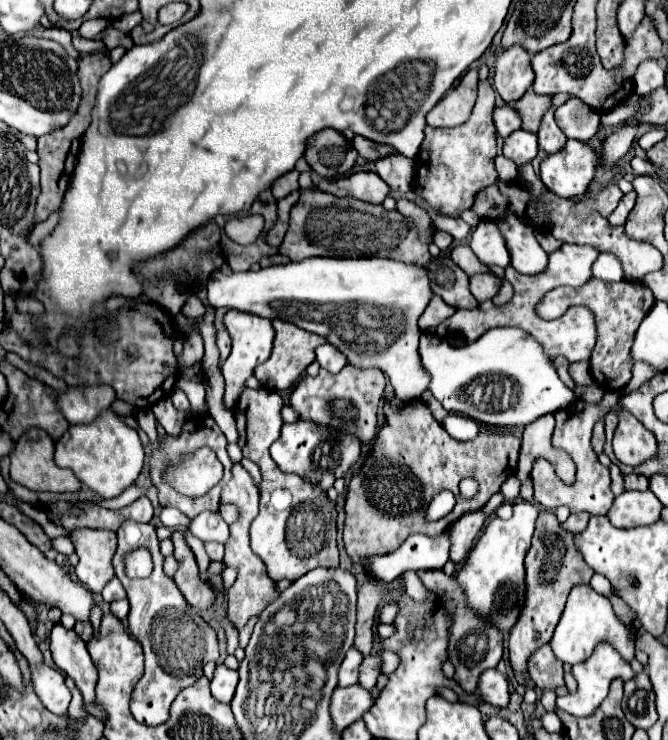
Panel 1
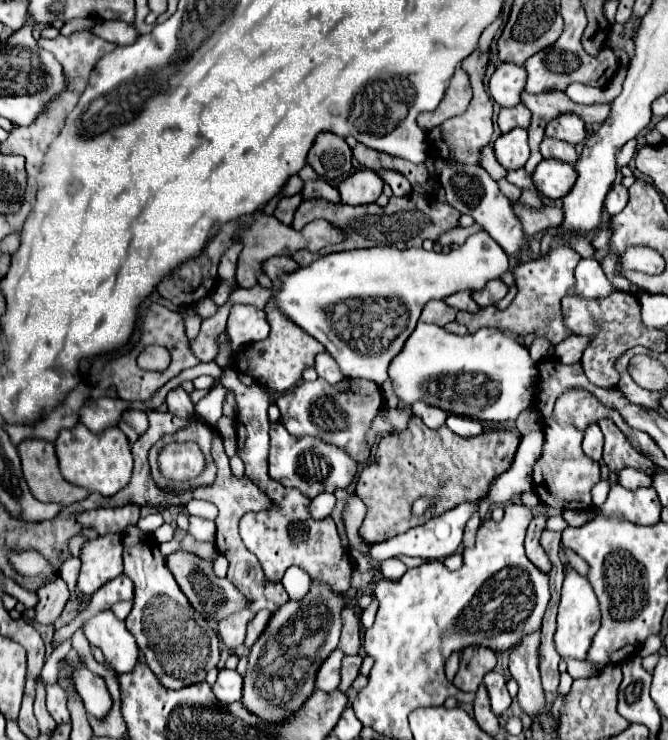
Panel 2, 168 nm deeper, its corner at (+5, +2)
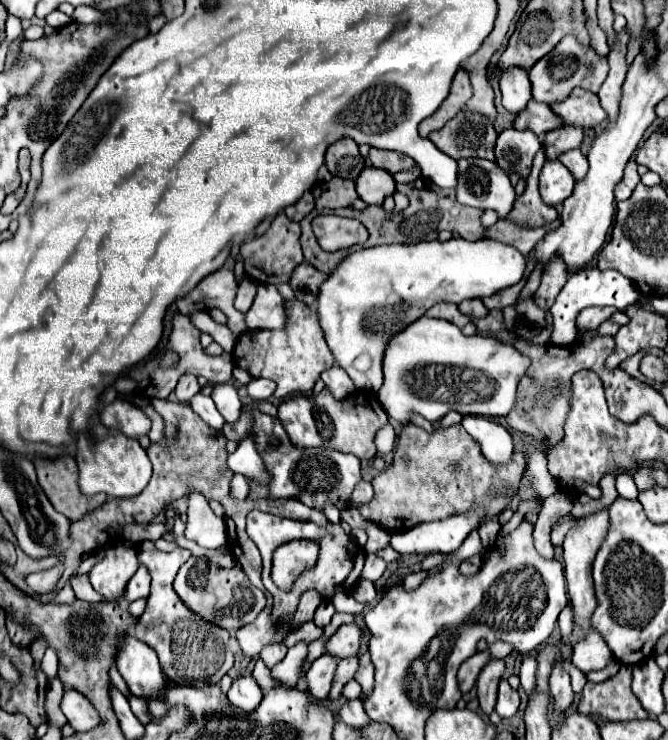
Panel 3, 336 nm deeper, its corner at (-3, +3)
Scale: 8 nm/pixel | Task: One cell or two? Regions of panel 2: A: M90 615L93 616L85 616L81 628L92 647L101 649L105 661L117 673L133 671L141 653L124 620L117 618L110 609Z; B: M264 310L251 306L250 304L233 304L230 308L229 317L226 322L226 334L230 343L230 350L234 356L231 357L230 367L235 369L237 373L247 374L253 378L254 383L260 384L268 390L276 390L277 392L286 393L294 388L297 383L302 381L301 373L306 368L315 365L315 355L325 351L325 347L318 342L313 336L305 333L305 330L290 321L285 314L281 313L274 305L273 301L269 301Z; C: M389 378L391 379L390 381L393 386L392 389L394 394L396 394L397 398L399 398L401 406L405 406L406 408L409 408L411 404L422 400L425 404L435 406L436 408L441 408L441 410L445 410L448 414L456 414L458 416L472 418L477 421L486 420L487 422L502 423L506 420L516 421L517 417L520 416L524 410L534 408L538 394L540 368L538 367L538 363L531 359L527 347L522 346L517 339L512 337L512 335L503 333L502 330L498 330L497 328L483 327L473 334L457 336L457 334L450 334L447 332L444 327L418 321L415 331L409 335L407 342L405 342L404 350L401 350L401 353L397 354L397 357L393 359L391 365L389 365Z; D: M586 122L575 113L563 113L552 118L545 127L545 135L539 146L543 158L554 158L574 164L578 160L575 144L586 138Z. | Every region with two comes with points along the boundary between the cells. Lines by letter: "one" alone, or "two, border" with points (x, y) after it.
A: one
B: two, border (264, 310), (265, 319), (269, 326), (268, 336), (263, 340), (246, 344), (234, 355)
C: one
D: two, border (545, 135), (563, 139), (573, 145)

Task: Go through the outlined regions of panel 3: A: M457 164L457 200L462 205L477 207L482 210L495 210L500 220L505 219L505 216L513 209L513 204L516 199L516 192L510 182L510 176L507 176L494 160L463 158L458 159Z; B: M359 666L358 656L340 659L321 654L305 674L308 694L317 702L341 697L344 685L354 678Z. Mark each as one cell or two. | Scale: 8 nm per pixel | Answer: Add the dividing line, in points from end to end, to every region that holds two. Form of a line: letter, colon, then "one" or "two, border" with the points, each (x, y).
A: one
B: two, border (339, 660), (333, 669), (328, 697)

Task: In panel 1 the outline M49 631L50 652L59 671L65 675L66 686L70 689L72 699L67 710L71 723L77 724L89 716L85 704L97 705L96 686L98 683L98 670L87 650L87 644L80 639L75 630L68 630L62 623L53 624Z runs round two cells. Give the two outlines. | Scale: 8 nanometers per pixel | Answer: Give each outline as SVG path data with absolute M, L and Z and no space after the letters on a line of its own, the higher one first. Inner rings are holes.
M62 623L53 624L49 631L50 652L59 671L69 677L75 683L76 688L82 694L85 704L90 706L97 705L96 686L98 683L98 670L87 650L87 644L80 639L75 630L68 630Z
M65 677L66 686L70 689L72 699L67 710L68 718L70 718L71 723L77 724L81 720L85 720L89 716L88 711L85 709L85 703L82 699L82 694L76 688L75 683L71 678Z

